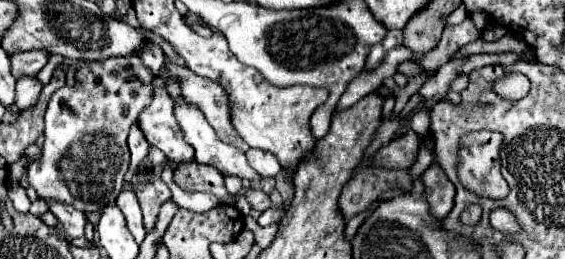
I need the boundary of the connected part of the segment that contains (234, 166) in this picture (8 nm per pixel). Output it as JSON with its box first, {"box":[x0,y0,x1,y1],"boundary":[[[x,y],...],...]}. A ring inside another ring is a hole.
{"box":[176,100,260,182],"boundary":[[[186,100],[176,102],[176,120],[178,120],[178,124],[180,124],[182,132],[184,132],[186,142],[196,150],[196,162],[198,162],[198,164],[214,166],[214,168],[216,168],[220,174],[224,174],[224,176],[238,176],[238,178],[250,180],[250,182],[252,182],[252,180],[260,180],[258,172],[252,170],[252,166],[248,164],[244,152],[240,152],[238,148],[234,148],[234,146],[230,146],[230,144],[224,144],[224,142],[216,136],[214,128],[206,122],[204,114],[202,114],[196,106],[192,106],[192,104],[186,102]]]}

